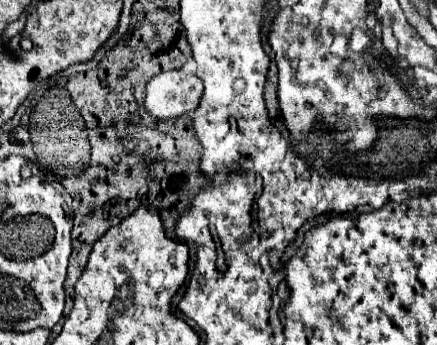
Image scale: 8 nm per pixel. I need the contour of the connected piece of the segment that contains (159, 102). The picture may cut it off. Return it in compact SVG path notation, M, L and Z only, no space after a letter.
M168 70L152 76L144 92L144 108L150 116L178 118L186 110L196 110L204 86L192 72Z

